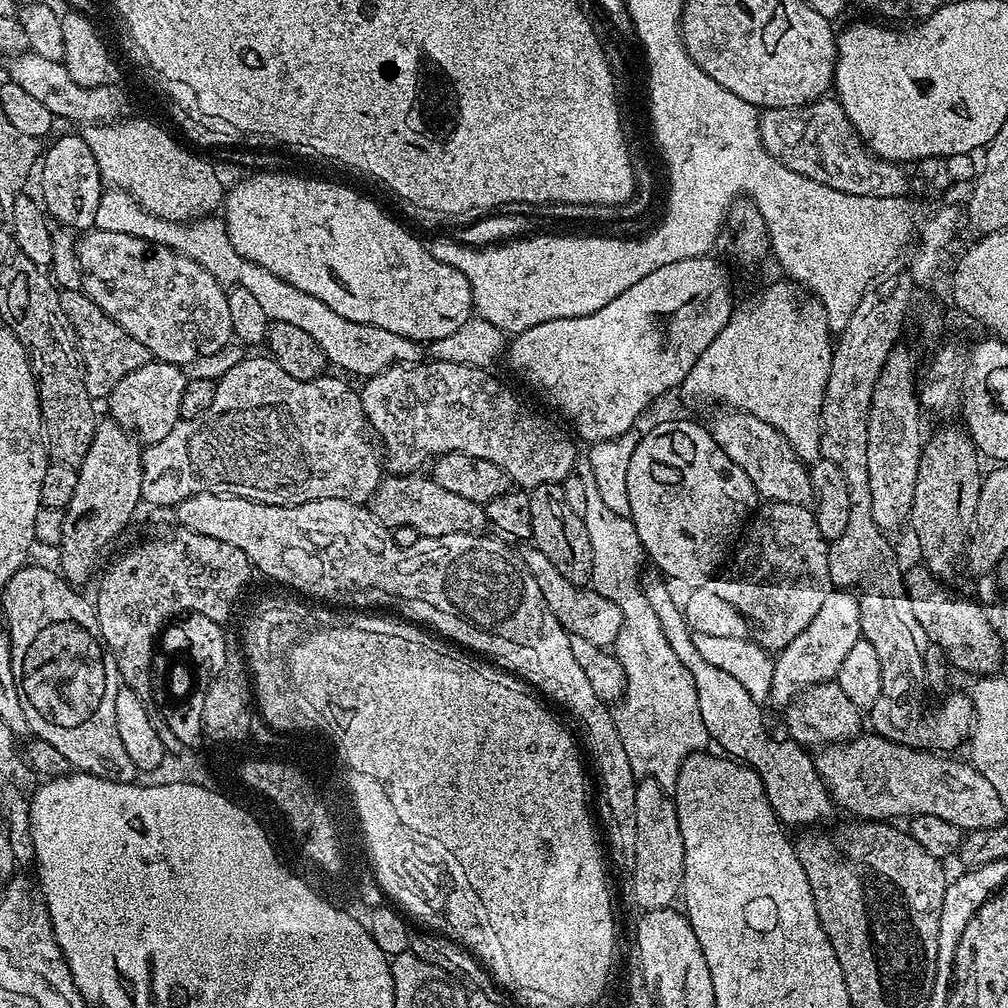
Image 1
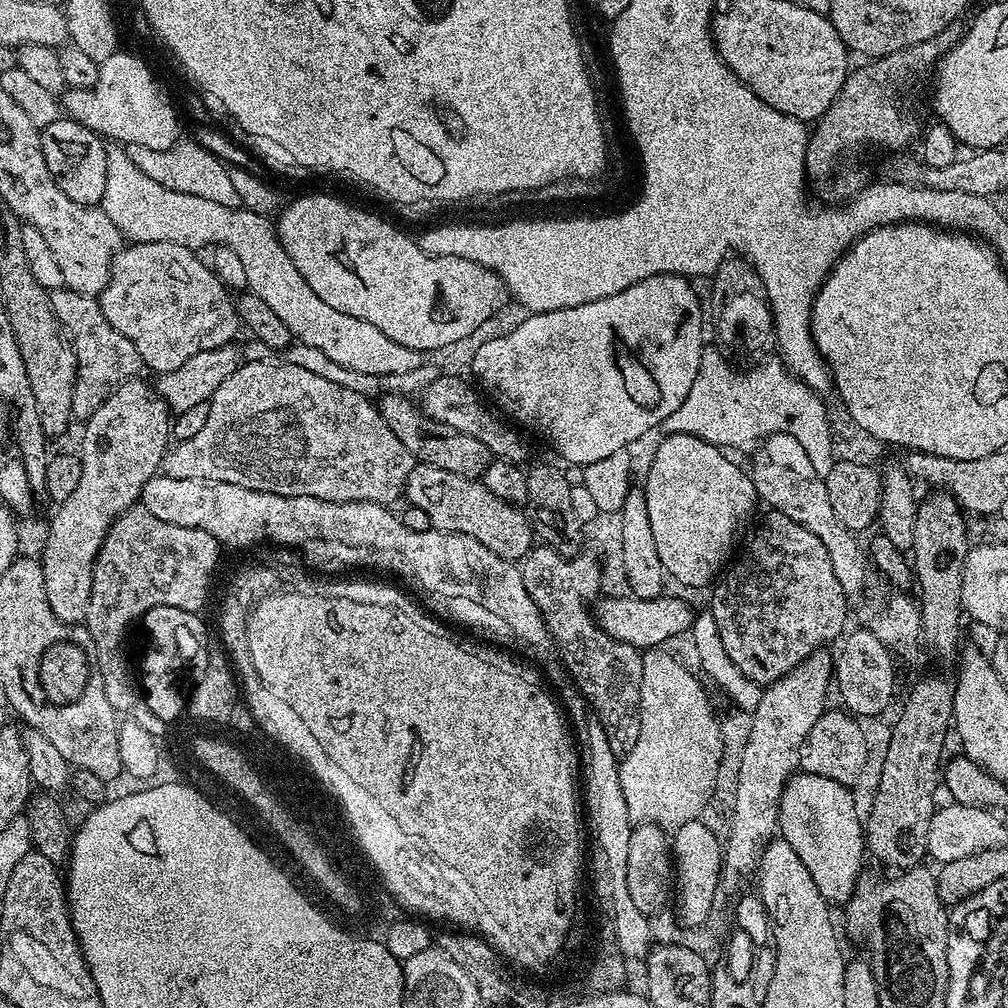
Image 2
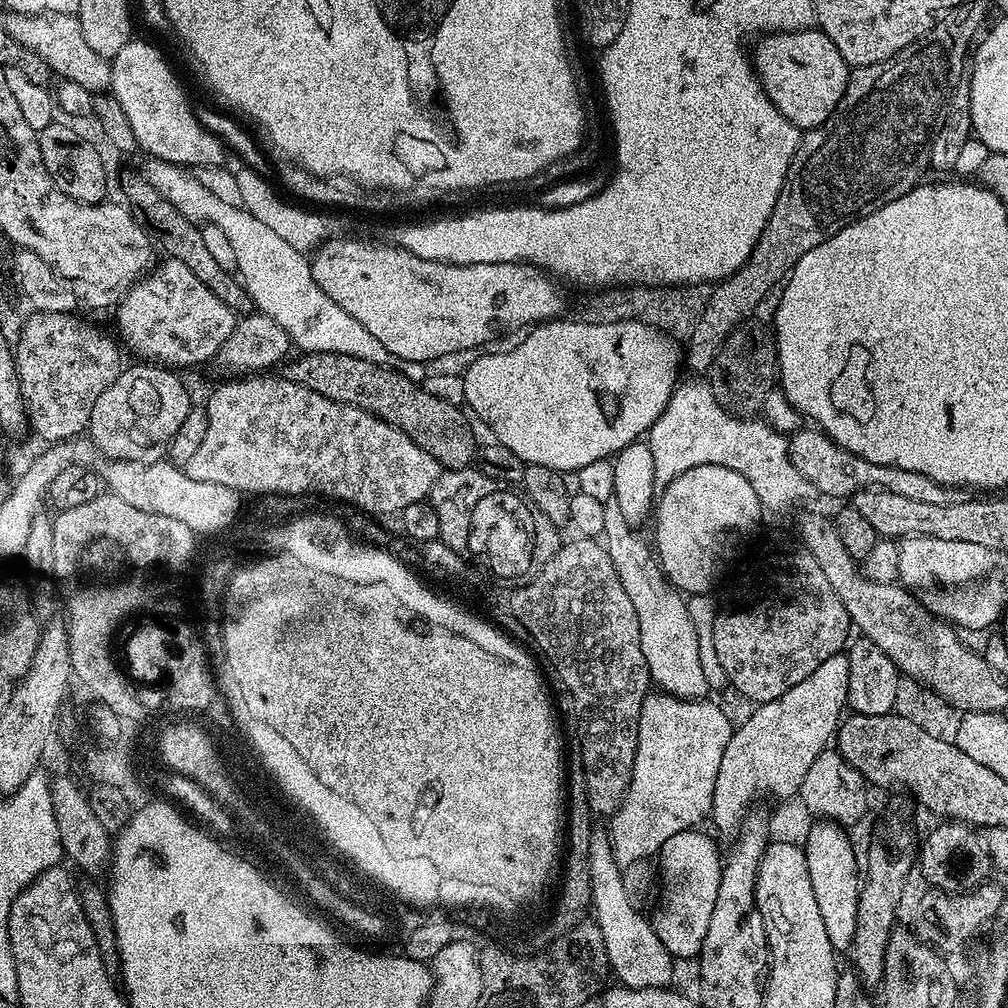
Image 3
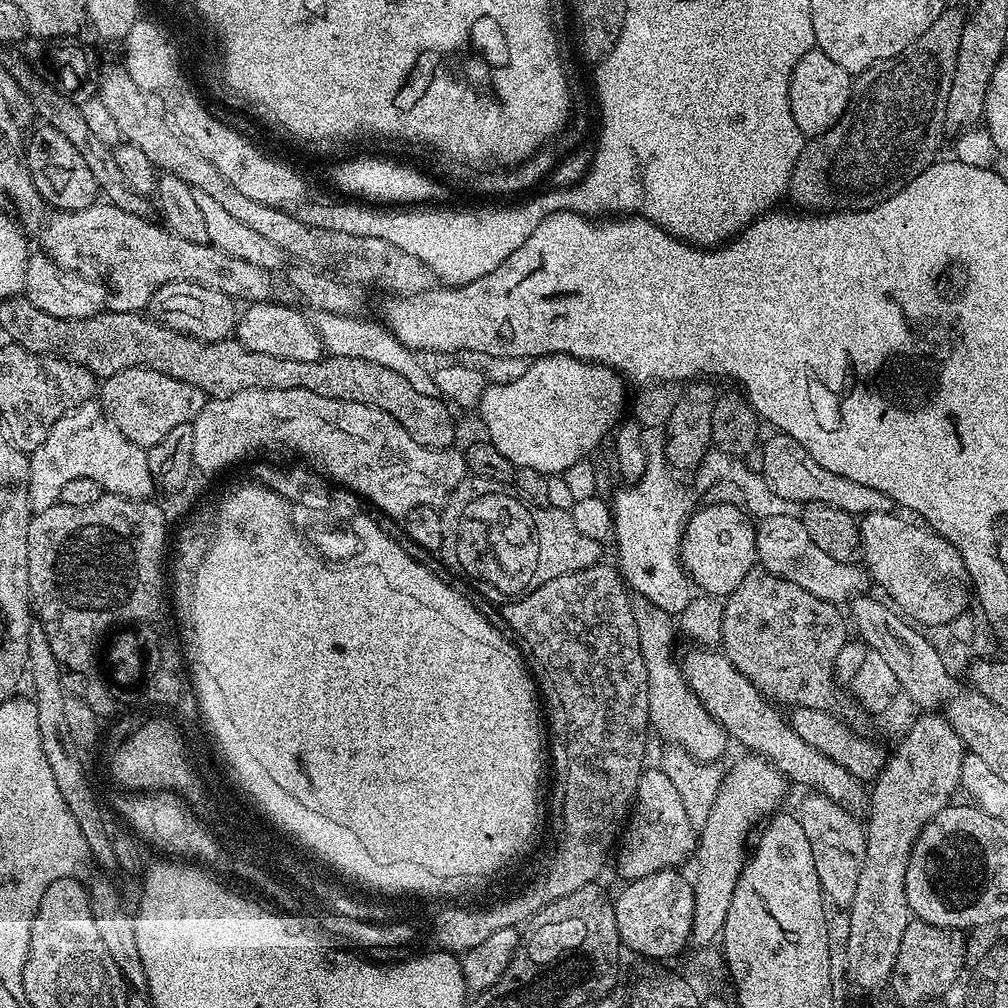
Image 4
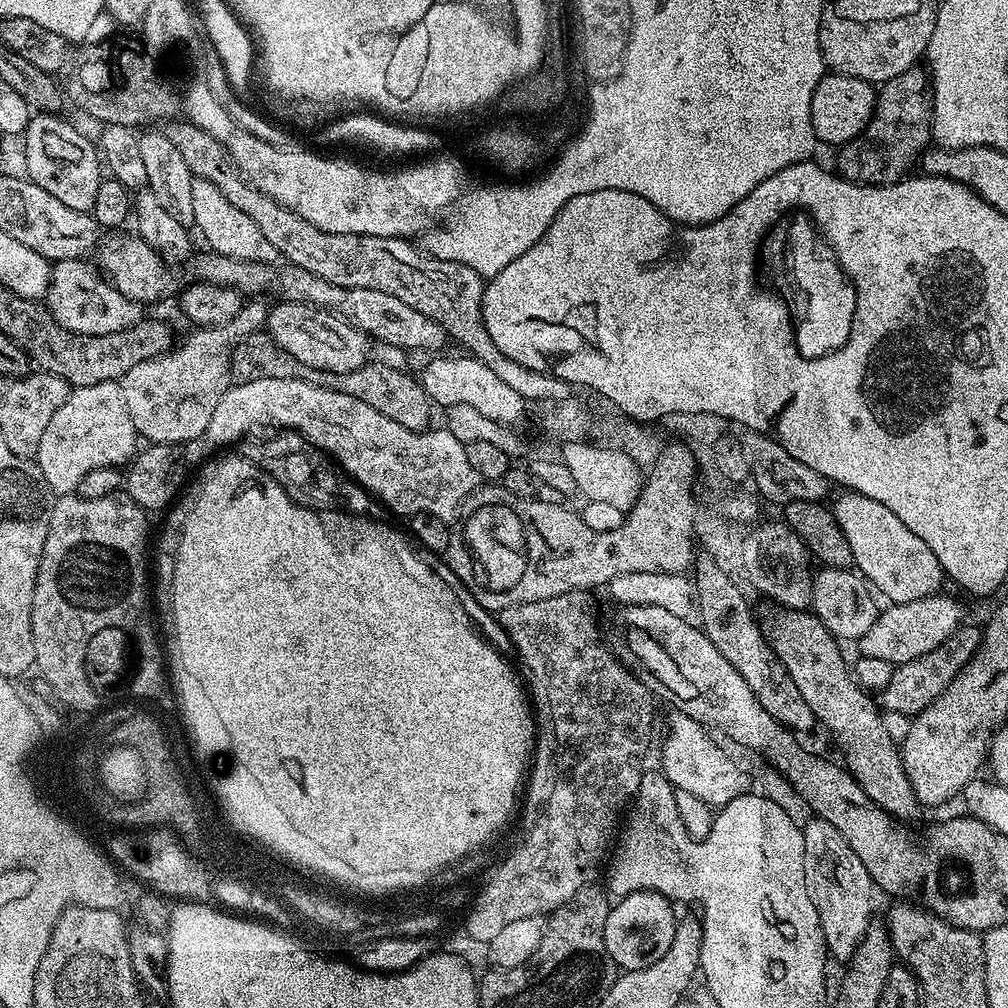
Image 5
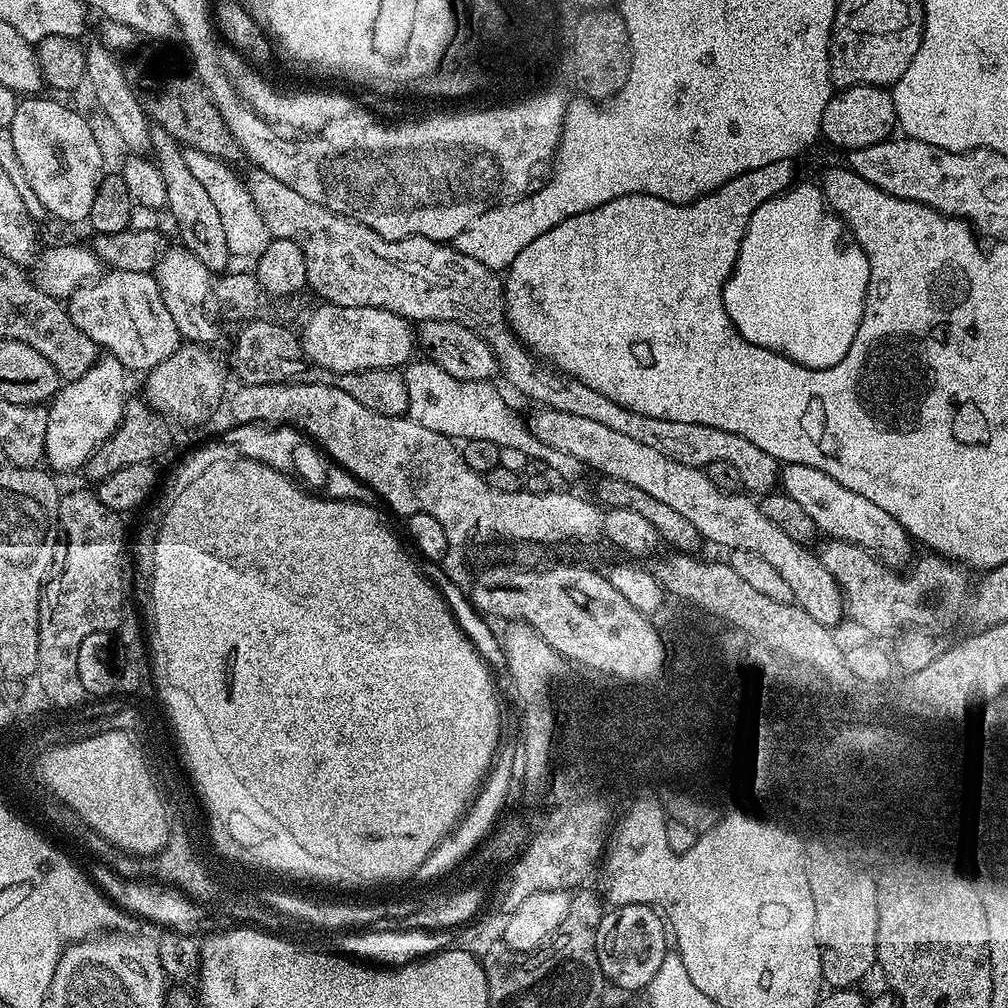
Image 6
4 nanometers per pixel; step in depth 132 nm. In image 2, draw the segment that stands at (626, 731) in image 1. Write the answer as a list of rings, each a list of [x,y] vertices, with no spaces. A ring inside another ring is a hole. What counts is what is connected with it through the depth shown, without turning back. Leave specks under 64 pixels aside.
[[[657,646],[642,655],[642,690],[640,691],[640,729],[638,742],[620,760],[622,794],[626,797],[626,810],[634,822],[656,824],[665,830],[675,830],[686,822],[697,819],[708,804],[716,779],[720,776],[720,763],[724,760],[724,740],[720,737],[720,724],[712,713],[708,692],[700,685],[701,677],[679,664],[670,653]]]

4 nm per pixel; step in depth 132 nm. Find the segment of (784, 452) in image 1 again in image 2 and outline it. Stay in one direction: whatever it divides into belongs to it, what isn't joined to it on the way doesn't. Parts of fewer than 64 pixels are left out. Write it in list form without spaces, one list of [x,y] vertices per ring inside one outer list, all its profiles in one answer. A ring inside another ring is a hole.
[[[776,432],[763,441],[755,456],[750,475],[757,497],[763,503],[765,500],[769,509],[786,514],[786,518],[794,518],[794,522],[806,526],[812,534],[818,534],[830,554],[830,562],[834,566],[834,574],[838,574],[838,582],[842,582],[842,590],[849,594],[862,591],[864,579],[868,576],[868,564],[856,541],[859,539],[838,522],[834,506],[830,506],[830,494],[826,494],[823,475],[814,470],[814,462],[810,462],[806,450],[802,450],[802,442],[785,432]]]

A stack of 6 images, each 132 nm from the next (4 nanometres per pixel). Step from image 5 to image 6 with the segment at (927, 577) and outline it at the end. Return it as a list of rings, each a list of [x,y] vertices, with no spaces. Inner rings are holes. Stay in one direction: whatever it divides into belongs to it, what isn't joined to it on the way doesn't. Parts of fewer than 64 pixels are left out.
[[[785,464],[780,469],[778,484],[787,496],[794,498],[794,502],[802,506],[802,510],[806,510],[806,514],[810,514],[810,518],[814,518],[817,529],[823,535],[825,532],[825,537],[845,540],[848,544],[866,548],[888,567],[897,570],[903,569],[903,564],[907,565],[913,559],[914,544],[905,528],[893,516],[886,514],[886,510],[881,510],[875,502],[862,498],[862,494],[854,494],[854,490],[846,490],[842,482],[834,482],[830,474],[814,470],[814,466]]]

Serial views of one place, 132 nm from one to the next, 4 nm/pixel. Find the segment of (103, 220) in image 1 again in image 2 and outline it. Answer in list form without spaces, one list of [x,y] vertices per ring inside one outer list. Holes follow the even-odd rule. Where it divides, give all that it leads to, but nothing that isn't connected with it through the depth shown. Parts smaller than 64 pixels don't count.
[[[115,142],[109,143],[106,147],[106,190],[102,194],[98,205],[118,226],[121,237],[128,242],[143,242],[146,240],[157,240],[158,242],[174,242],[178,246],[186,246],[193,250],[211,249],[213,246],[223,246],[234,250],[238,254],[238,259],[242,262],[242,267],[246,270],[248,279],[247,291],[251,295],[262,298],[282,322],[291,330],[293,337],[299,343],[306,346],[318,346],[322,354],[327,354],[333,362],[338,362],[338,366],[346,366],[349,370],[362,370],[362,374],[406,374],[406,370],[414,370],[418,366],[426,363],[425,353],[418,350],[410,350],[410,346],[402,346],[394,342],[394,338],[388,338],[370,322],[362,322],[362,318],[350,318],[350,314],[342,314],[342,310],[334,310],[334,306],[326,306],[314,290],[298,274],[298,266],[290,262],[290,254],[282,246],[273,221],[267,215],[260,215],[251,212],[248,208],[222,206],[221,203],[206,201],[198,198],[195,194],[178,193],[177,190],[167,189],[161,183],[154,181],[147,174],[142,174],[138,166],[134,166],[131,151],[127,147]]]

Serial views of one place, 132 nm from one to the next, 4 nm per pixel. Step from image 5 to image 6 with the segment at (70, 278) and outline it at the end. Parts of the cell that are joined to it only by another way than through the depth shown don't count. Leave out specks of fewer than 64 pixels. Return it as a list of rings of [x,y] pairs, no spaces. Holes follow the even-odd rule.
[[[108,270],[100,279],[74,290],[67,297],[66,307],[74,326],[90,338],[97,349],[116,356],[129,373],[147,374],[158,362],[166,362],[180,347],[182,338],[152,272]]]

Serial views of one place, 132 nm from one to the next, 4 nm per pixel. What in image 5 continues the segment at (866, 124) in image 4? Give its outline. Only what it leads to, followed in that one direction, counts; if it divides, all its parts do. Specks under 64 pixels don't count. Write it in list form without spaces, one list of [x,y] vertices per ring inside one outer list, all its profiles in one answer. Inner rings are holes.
[[[917,66],[879,85],[876,108],[868,125],[861,135],[839,149],[835,167],[839,175],[855,184],[897,184],[915,169],[915,164],[917,167],[922,153],[932,143],[930,77],[923,67]]]

